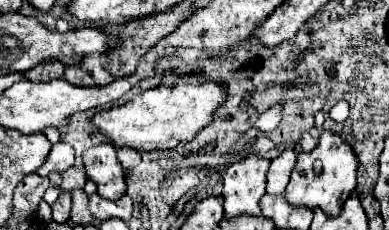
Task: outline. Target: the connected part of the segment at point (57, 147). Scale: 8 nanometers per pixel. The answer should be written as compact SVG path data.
M58 142L52 146L46 162L40 166L38 174L48 176L50 172L64 172L74 164L74 148L66 142Z

